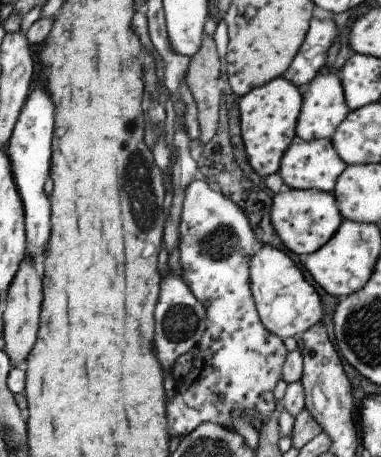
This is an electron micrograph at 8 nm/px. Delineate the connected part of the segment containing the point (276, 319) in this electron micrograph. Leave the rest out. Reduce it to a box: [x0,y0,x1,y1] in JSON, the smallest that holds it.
[249,244,321,340]

